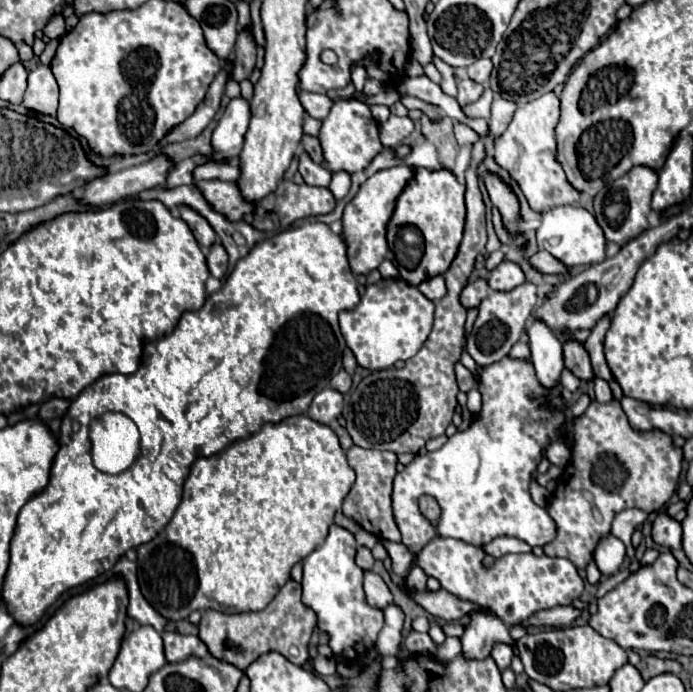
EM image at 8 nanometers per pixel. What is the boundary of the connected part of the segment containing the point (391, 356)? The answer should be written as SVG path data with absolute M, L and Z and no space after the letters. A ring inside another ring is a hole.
M381 279L377 285L369 285L365 289L365 295L361 297L359 305L353 311L343 311L339 315L341 333L347 341L347 345L351 347L351 351L355 353L357 363L361 367L365 367L369 371L387 369L399 359L411 359L411 355L415 355L419 351L419 347L423 347L423 343L433 327L433 309L435 309L433 301L427 299L423 293L419 293L417 287L405 283L403 279Z

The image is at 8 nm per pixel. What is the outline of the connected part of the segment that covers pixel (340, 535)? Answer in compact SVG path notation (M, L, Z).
M337 525L329 527L323 545L303 559L303 603L317 613L319 629L329 633L335 657L359 663L373 649L383 627L383 611L367 603L363 591L363 569L355 565L355 537Z

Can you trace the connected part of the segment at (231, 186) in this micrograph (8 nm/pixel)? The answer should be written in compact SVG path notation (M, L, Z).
M197 181L197 189L201 191L203 199L227 221L237 223L245 213L253 211L253 203L243 201L235 183L225 181Z

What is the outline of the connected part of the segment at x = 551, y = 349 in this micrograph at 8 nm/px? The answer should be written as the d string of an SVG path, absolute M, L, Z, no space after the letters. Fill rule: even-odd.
M537 319L531 321L527 335L537 379L543 387L553 389L555 385L559 385L561 371L565 369L561 341L555 337L553 331L547 331L547 327L543 327L543 323L539 323Z

